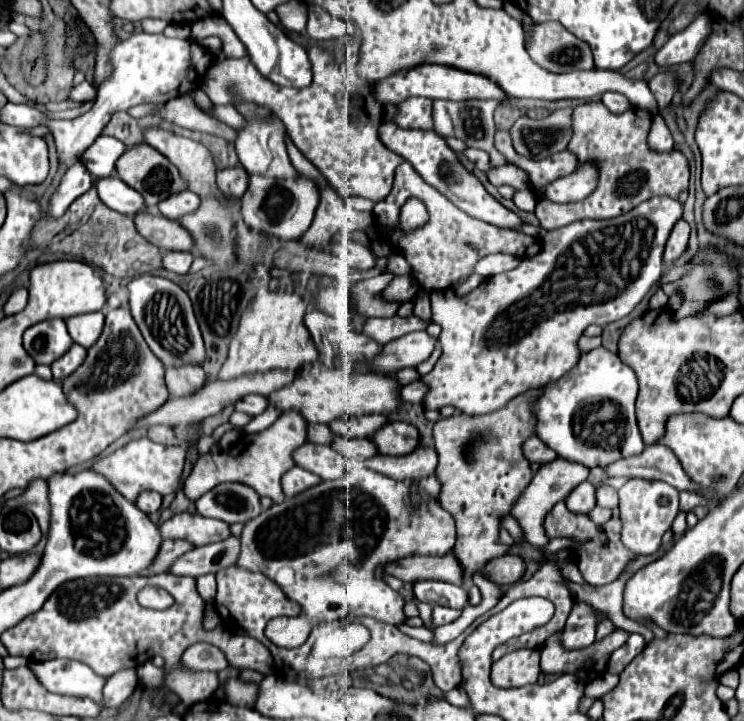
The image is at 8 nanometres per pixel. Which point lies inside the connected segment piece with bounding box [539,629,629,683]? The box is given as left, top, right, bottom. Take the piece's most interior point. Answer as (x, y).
(588, 663)

